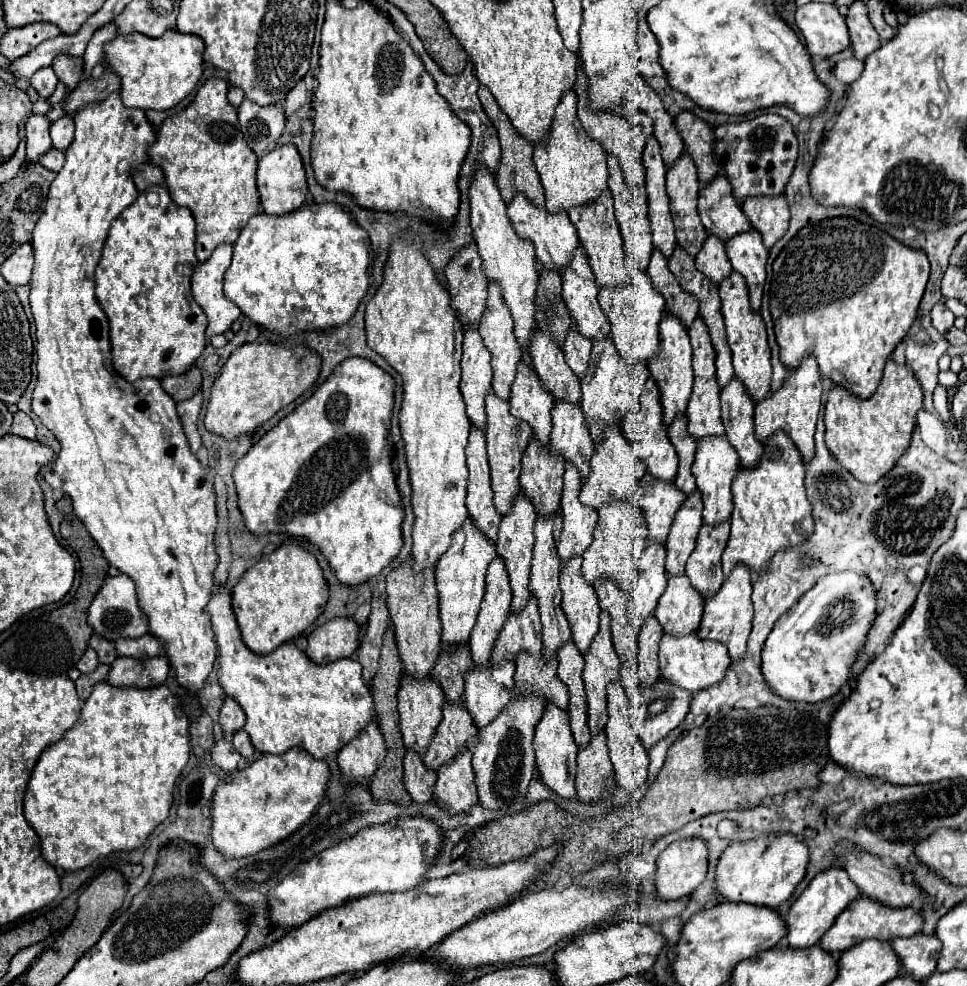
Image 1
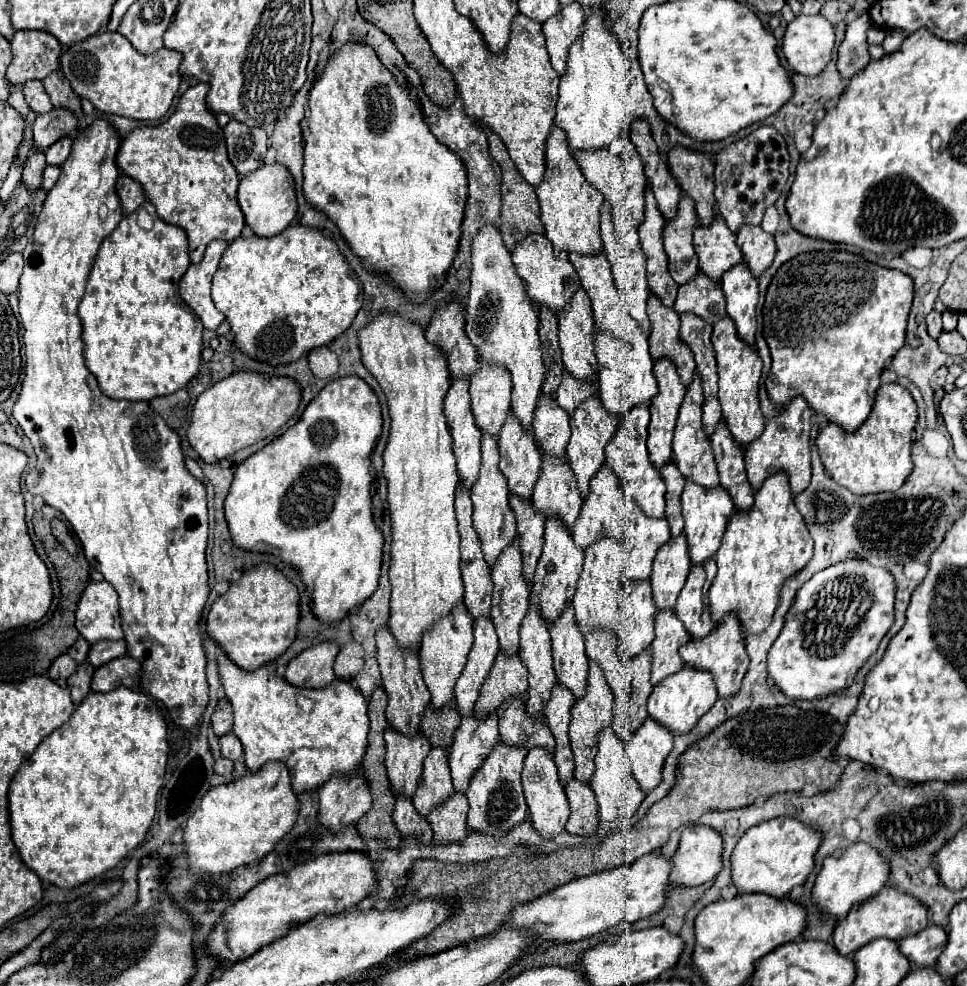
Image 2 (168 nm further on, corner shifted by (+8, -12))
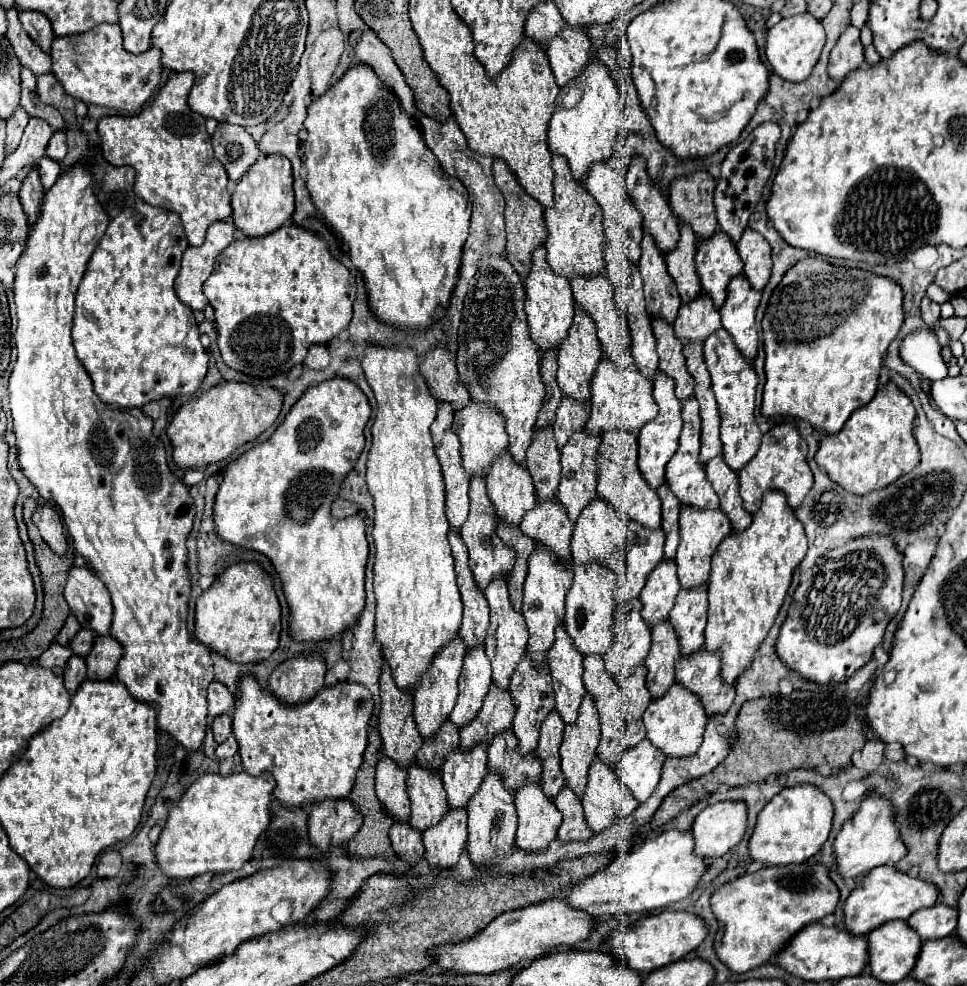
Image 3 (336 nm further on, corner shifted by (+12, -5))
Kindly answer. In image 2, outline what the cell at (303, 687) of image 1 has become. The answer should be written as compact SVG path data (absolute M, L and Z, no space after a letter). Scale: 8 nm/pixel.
M219 652L217 666L227 700L233 706L233 716L235 716L233 734L241 740L245 748L245 764L251 772L259 770L269 760L283 760L293 776L293 790L301 794L303 790L313 790L325 784L333 774L351 774L357 770L367 748L369 718L367 718L367 700L357 688L353 688L349 680L335 678L331 684L319 690L299 688L289 684L285 678L277 676L277 672L271 670L269 666L261 666L253 672L241 670L237 664L229 660L225 652Z

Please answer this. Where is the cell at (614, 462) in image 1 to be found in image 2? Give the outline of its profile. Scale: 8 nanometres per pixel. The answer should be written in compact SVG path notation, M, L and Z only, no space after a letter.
M603 466L593 476L593 480L589 482L589 494L583 500L583 508L581 508L581 514L579 514L577 522L575 522L575 526L571 528L575 544L585 550L589 544L593 544L595 540L599 540L603 536L621 538L623 532L625 532L625 516L631 512L631 508L633 508L633 502L623 496L621 482L619 482L617 474L611 472L609 466Z

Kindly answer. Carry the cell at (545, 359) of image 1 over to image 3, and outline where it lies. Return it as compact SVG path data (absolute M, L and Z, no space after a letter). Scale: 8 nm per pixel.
M553 429L535 431L533 445L527 449L527 471L535 485L537 501L549 501L557 495L557 485L561 477L559 449Z

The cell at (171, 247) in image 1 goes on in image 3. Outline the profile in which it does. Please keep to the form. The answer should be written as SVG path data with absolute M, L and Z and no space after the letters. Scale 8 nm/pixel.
M137 201L131 209L119 213L101 237L95 253L89 259L87 271L77 289L75 319L73 319L73 345L77 359L93 379L95 393L103 403L117 407L143 407L149 401L163 397L193 395L203 383L207 373L206 349L199 341L197 321L193 311L179 301L173 283L181 269L181 255L187 249L187 237L177 213L169 213L161 229L151 229L151 221L163 209Z

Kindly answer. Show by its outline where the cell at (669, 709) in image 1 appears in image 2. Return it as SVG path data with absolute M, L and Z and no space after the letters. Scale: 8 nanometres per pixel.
M647 718L633 738L625 744L635 780L643 792L653 790L661 782L661 768L673 748L673 734L663 724Z

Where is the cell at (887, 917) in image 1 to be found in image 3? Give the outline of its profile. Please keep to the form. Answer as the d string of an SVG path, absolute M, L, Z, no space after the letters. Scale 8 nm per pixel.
M883 865L871 869L871 873L865 873L855 883L855 889L845 901L845 925L853 935L867 935L887 921L909 919L921 907L935 905L937 899L939 899L939 889L933 883L923 881L919 877L909 877L897 867Z

